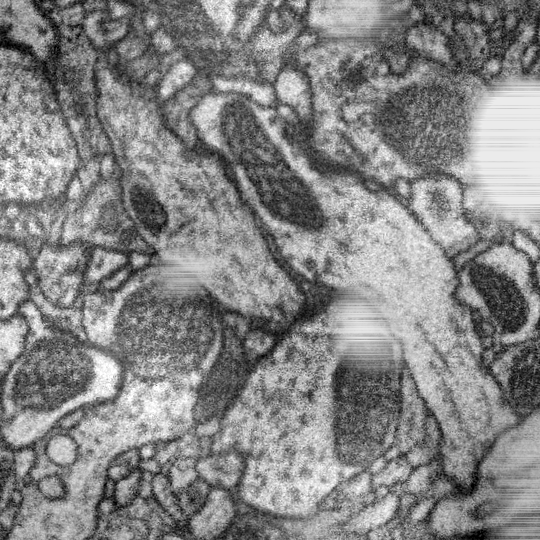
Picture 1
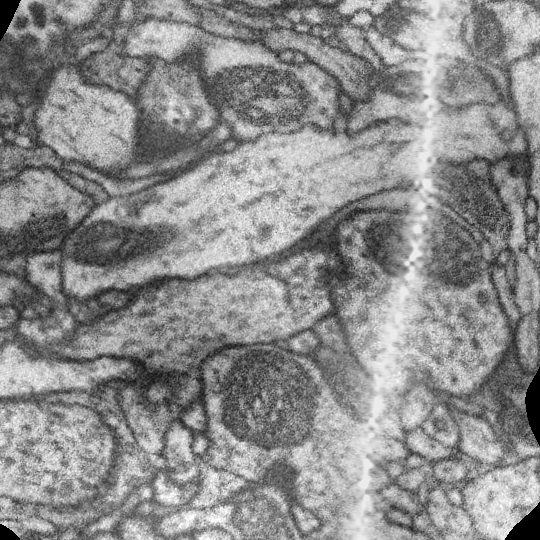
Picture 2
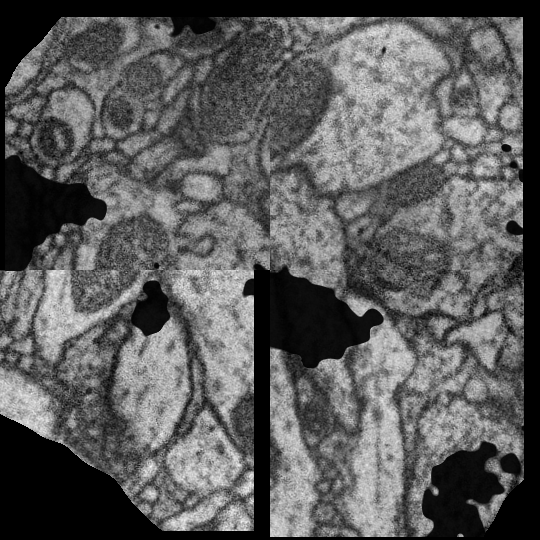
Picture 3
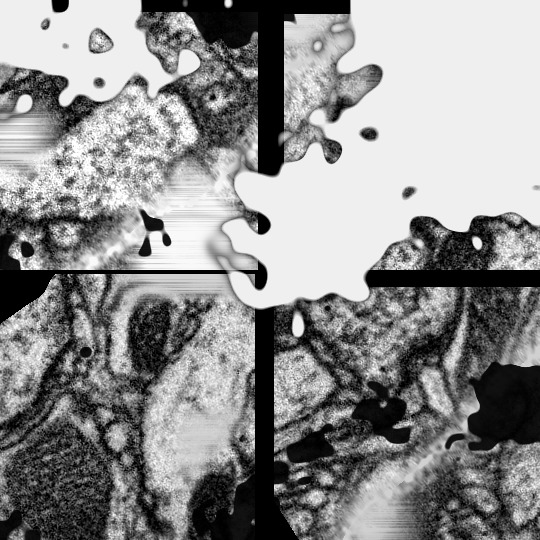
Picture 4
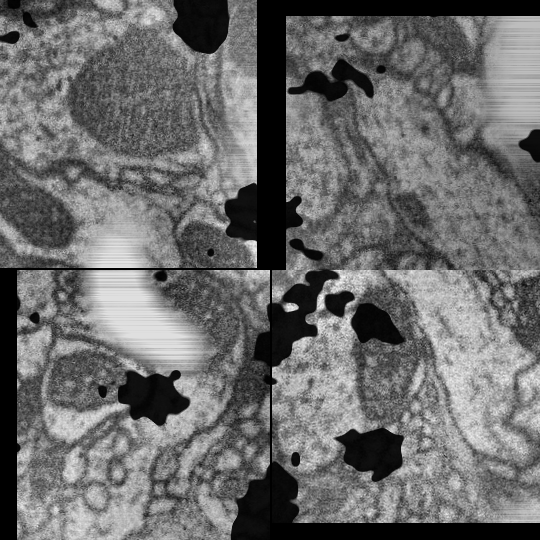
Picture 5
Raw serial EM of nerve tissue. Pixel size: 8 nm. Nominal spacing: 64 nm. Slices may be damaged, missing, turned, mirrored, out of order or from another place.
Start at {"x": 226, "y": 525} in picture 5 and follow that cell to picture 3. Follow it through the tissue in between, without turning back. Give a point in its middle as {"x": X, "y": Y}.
{"x": 483, "y": 164}

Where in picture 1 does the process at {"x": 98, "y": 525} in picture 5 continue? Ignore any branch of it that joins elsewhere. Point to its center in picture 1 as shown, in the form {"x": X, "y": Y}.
{"x": 162, "y": 325}

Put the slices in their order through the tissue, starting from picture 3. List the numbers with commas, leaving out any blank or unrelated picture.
3, 2, 1, 4, 5

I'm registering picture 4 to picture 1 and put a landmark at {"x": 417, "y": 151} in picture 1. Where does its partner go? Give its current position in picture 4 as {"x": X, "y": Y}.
{"x": 90, "y": 484}

